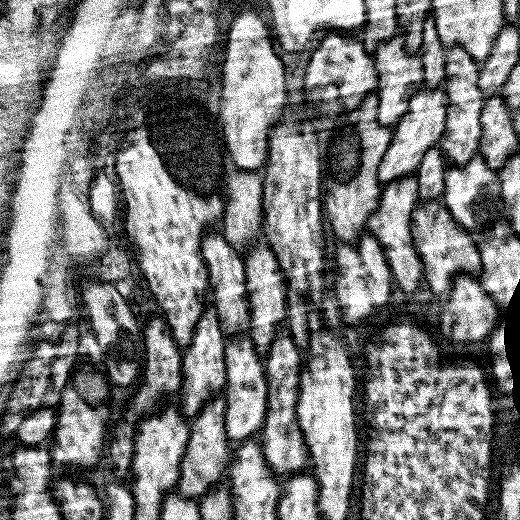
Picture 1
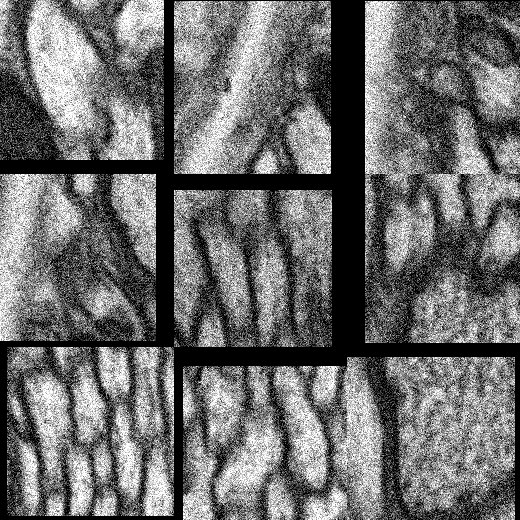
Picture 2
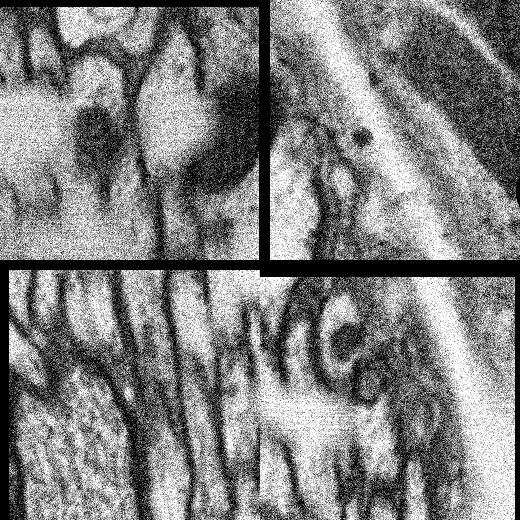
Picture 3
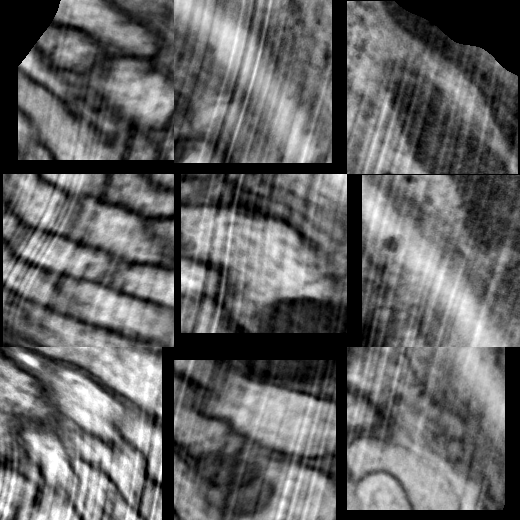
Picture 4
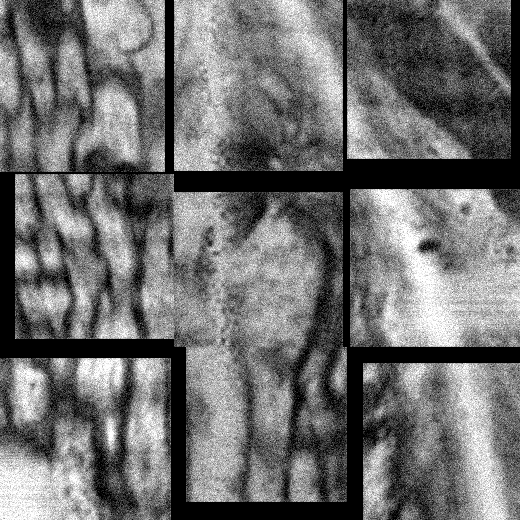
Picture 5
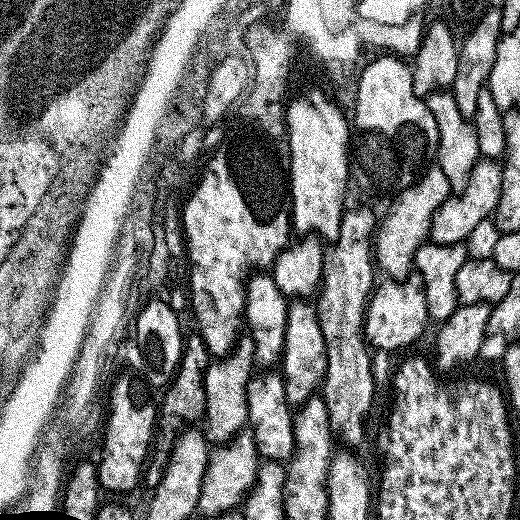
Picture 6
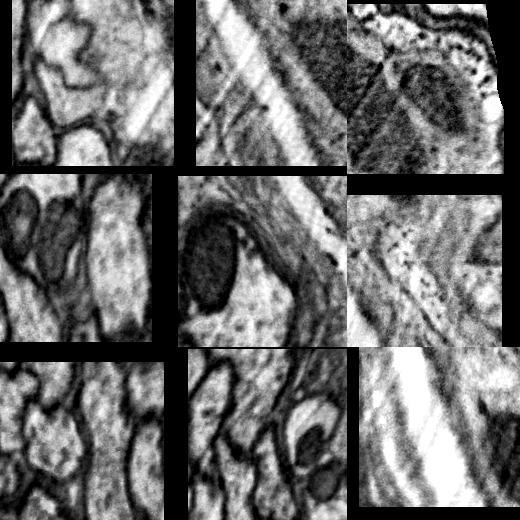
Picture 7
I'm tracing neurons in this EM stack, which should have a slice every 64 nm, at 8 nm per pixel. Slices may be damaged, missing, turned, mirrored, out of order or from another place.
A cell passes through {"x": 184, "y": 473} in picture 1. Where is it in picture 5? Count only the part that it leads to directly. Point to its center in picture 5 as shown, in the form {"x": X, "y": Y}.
{"x": 265, "y": 487}

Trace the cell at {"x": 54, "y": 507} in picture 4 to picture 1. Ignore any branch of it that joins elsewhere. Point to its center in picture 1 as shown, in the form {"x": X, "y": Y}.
{"x": 513, "y": 275}

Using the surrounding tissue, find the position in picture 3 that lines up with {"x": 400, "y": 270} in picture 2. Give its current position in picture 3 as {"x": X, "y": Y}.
{"x": 106, "y": 340}

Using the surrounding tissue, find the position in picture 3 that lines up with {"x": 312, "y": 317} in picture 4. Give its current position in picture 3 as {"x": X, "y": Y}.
{"x": 236, "y": 155}

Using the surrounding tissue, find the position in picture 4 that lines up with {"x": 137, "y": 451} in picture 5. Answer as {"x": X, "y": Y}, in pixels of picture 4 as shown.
{"x": 34, "y": 331}

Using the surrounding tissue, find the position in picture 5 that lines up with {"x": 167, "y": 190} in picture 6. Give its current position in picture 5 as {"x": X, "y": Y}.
{"x": 333, "y": 246}

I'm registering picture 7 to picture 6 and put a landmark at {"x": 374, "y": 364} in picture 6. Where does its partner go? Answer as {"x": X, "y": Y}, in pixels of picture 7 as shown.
{"x": 78, "y": 481}

